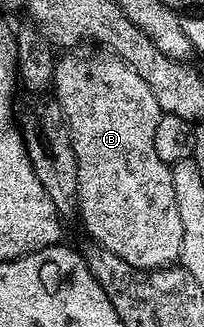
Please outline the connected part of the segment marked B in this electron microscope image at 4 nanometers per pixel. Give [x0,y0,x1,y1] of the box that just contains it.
[52,54,184,270]

